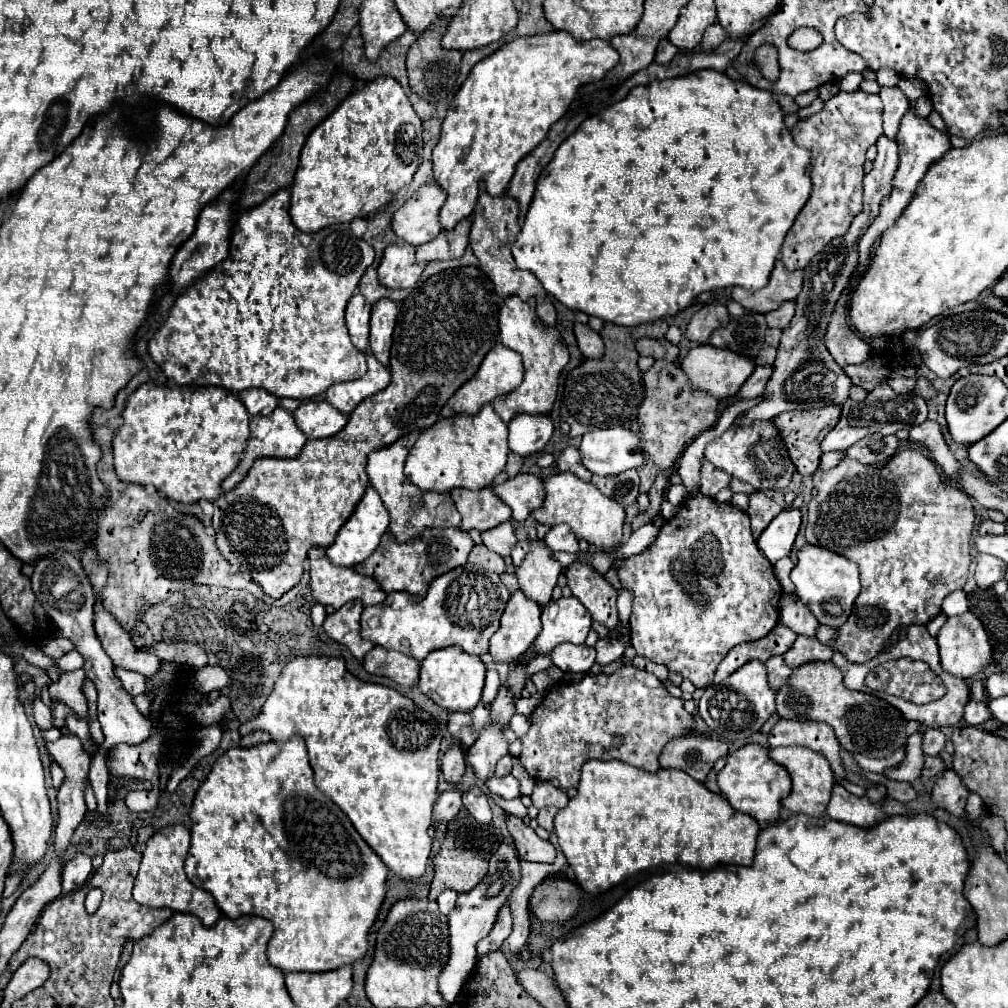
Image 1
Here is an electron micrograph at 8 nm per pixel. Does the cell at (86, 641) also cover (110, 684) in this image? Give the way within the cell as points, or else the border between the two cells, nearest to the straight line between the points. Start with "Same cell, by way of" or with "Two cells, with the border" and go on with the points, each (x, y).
Same cell, by way of (98, 663)

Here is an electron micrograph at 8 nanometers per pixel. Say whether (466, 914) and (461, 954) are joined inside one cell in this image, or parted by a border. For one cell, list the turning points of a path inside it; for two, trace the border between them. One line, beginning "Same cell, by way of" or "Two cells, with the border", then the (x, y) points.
Same cell, by way of (470, 929)

